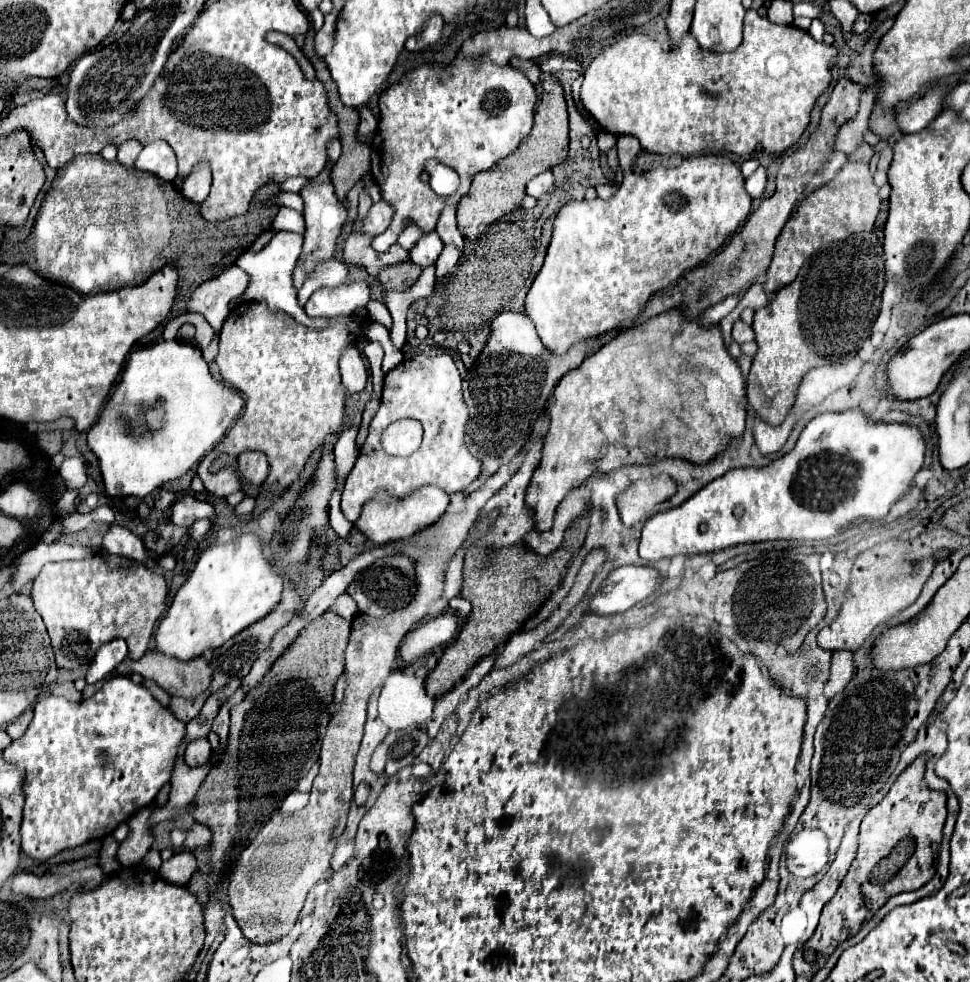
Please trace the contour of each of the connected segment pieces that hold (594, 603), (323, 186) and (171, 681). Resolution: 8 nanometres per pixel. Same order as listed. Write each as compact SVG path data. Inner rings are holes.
M621 566L603 580L599 592L589 600L589 612L599 616L621 614L651 596L659 584L659 572L649 566Z
M330 176L323 182L315 182L315 178L311 178L303 188L301 188L301 198L303 198L303 216L305 216L305 244L303 244L303 254L299 258L299 264L293 270L293 286L295 290L299 290L305 282L307 270L311 270L317 262L321 260L331 260L333 252L335 252L335 244L337 244L337 230L341 230L341 226L347 220L347 210L341 206L341 202L335 196L334 186Z
M149 650L143 658L129 662L131 672L155 680L169 696L195 698L211 682L211 668L203 656L195 660L181 662L177 658L167 658L167 654ZM201 672L201 680L199 680Z

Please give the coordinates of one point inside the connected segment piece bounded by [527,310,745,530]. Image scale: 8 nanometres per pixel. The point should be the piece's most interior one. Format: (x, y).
(668, 387)

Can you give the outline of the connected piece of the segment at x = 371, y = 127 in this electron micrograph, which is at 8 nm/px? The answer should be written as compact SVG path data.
M363 106L361 108L361 124L359 124L359 134L371 134L371 132L376 132L378 127L378 120L371 106Z

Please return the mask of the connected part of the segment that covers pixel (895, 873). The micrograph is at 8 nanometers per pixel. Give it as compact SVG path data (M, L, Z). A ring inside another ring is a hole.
M919 756L897 780L895 784L891 786L891 790L887 792L887 796L877 804L873 806L863 822L861 822L861 832L859 832L859 844L861 844L861 850L857 852L855 860L875 860L879 864L883 864L881 868L881 876L873 876L873 884L871 884L871 878L869 878L869 886L855 886L853 894L855 898L849 898L849 902L843 902L841 906L829 906L829 902L825 904L823 908L823 914L821 914L821 920L819 920L819 926L815 930L815 934L811 936L811 940L807 942L809 948L813 948L819 956L819 962L823 962L823 956L829 956L827 952L823 952L823 930L827 930L827 936L829 932L837 932L839 934L839 940L833 940L835 946L839 942L843 942L845 938L853 936L859 932L859 928L869 922L875 912L891 898L891 896L897 896L897 894L903 894L903 892L913 892L913 890L919 890L921 886L925 886L933 876L935 876L935 866L937 866L937 854L939 854L939 846L941 846L941 838L943 838L943 824L945 824L945 818L947 818L947 798L943 792L931 792L927 790L927 786L923 786L923 774L925 774L925 756Z

